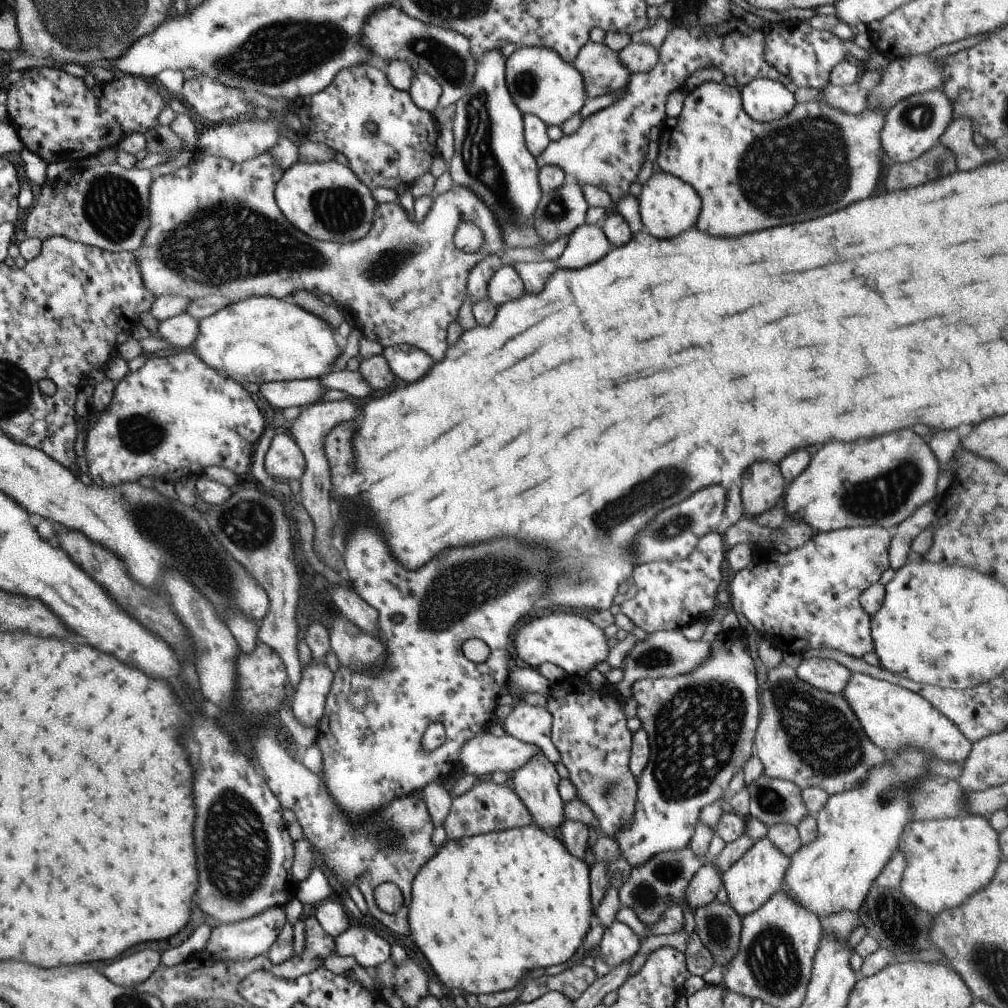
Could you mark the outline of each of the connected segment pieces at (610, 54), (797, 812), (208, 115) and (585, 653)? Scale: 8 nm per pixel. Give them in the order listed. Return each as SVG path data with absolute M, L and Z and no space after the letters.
M588 40L577 51L571 64L581 75L589 97L623 89L630 77L628 70L618 61L616 53L603 43Z
M763 774L745 784L744 789L749 795L749 816L758 818L768 827L785 822L797 826L808 814L800 788L792 782Z
M203 75L186 80L180 94L199 116L216 125L243 118L249 114L247 109L253 108L245 103L245 96L239 89L226 87Z
M567 610L547 612L522 624L513 636L515 654L526 666L536 669L540 664L551 663L562 668L567 675L582 677L594 666L605 660L610 646L603 631L593 626L585 616L569 614Z

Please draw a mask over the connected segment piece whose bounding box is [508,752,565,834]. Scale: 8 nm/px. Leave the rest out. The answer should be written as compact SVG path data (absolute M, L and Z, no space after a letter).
M541 754L529 759L515 773L510 774L508 784L515 791L519 800L525 805L525 808L531 815L532 822L541 830L551 832L553 828L559 828L560 824L565 820L563 818L563 804L558 793L558 782L560 781L555 767Z

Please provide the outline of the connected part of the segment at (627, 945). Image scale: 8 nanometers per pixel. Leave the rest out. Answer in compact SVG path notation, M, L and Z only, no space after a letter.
M617 919L604 930L597 950L602 959L610 966L630 959L639 948L638 936Z

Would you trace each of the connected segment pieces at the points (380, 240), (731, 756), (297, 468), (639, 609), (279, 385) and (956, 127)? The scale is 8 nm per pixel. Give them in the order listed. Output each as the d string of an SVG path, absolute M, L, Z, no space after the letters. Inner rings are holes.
M267 150L261 151L253 158L240 163L233 162L228 158L200 154L192 162L177 168L173 174L168 173L166 175L154 176L150 182L148 192L148 225L146 226L140 245L133 252L142 285L154 297L177 295L188 299L196 299L209 294L226 298L231 303L249 297L275 297L276 299L285 300L287 295L292 295L297 291L307 291L319 298L321 296L331 296L341 310L352 315L355 322L354 326L364 338L377 342L383 348L397 345L413 345L415 348L421 349L425 354L429 354L435 362L439 362L445 356L445 346L447 344L443 340L445 340L447 326L455 321L457 310L463 304L463 299L466 296L466 278L469 271L473 266L483 261L484 258L503 252L504 242L493 211L469 187L452 186L446 192L432 199L429 210L427 210L421 222L409 220L398 201L375 203L371 226L363 238L346 243L320 241L303 234L300 230L289 224L277 208L274 199L274 186L279 178L281 178L281 175L281 168L273 161L269 150ZM465 221L472 222L483 233L484 243L474 253L461 252L452 243L453 233L457 225Z
M739 631L728 633L721 632L708 644L709 654L693 670L671 678L639 679L633 682L630 687L631 697L633 697L638 704L636 717L641 721L642 729L646 732L650 750L647 764L641 771L641 774L636 778L636 797L630 824L621 827L614 834L620 856L628 862L631 868L643 864L643 862L648 858L651 858L654 854L665 851L681 850L684 846L688 846L688 842L690 841L691 836L693 836L693 828L695 828L695 824L699 821L699 811L706 804L711 804L728 795L727 784L729 784L729 780L731 780L737 772L742 770L745 761L751 756L760 710L759 703L757 703L757 692L755 691L757 690L755 664L751 657L749 657L747 649L744 647L742 637L744 637L744 635Z
M285 434L273 435L265 452L264 471L269 476L276 476L288 480L287 483L297 487L297 478L303 474L303 460L301 450Z
M709 531L698 540L687 558L635 565L630 574L633 578L631 594L620 604L620 613L643 632L674 631L711 614L717 604L715 595L721 584L726 547L721 533Z
M319 378L269 381L258 386L267 405L281 409L288 406L307 407L317 403L323 396L323 392L327 391L320 383Z
M968 119L951 120L937 144L946 148L955 160L957 170L973 170L987 162L987 154L973 144L972 126Z

